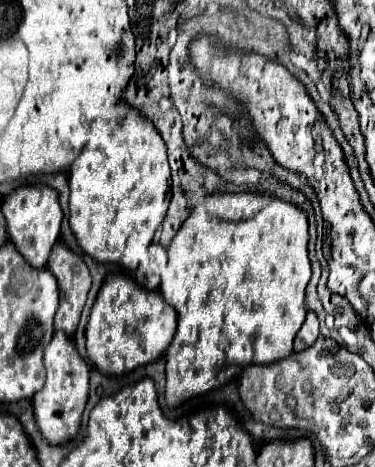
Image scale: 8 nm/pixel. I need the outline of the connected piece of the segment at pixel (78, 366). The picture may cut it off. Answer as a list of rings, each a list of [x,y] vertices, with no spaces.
[[[54,333],[50,345],[44,351],[44,367],[46,367],[46,383],[42,391],[34,395],[34,419],[42,437],[50,445],[64,445],[74,439],[80,431],[82,411],[88,399],[88,365],[78,355],[74,341],[66,337],[66,333]]]

